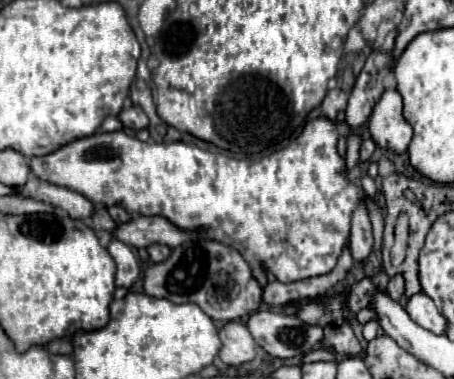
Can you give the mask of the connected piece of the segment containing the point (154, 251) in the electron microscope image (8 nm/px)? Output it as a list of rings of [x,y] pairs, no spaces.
[[[152,243],[152,245],[148,247],[148,255],[150,255],[150,259],[152,259],[154,263],[160,263],[160,261],[164,261],[164,259],[170,255],[170,247],[160,245],[160,243]]]

